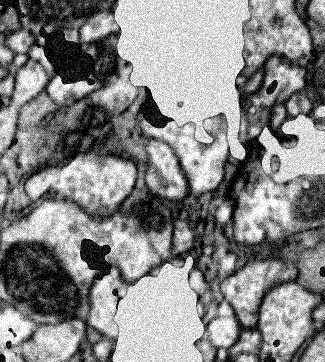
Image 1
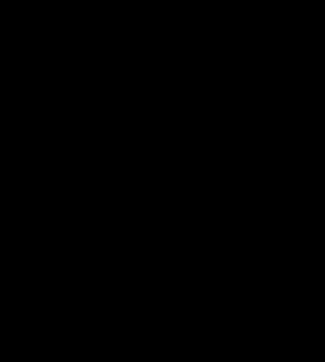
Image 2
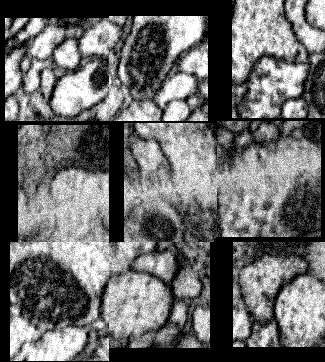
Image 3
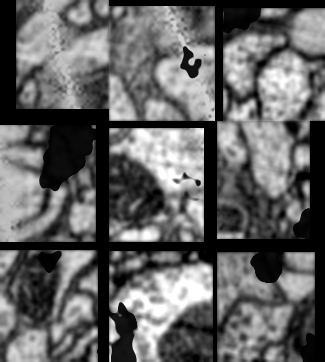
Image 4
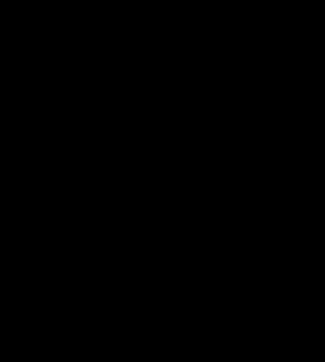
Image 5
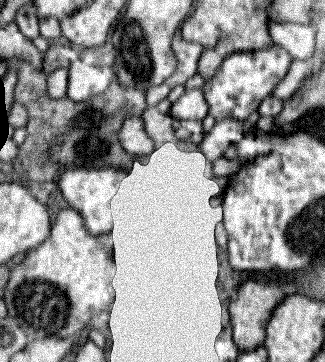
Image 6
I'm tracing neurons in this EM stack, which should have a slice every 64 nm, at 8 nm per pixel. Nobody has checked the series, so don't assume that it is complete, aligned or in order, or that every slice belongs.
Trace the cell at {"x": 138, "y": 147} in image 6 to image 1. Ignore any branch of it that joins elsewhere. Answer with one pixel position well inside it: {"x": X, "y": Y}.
{"x": 164, "y": 176}

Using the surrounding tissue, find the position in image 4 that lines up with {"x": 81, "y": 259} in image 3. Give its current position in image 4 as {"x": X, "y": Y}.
{"x": 160, "y": 157}

